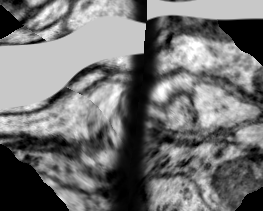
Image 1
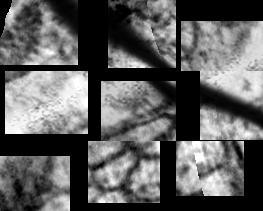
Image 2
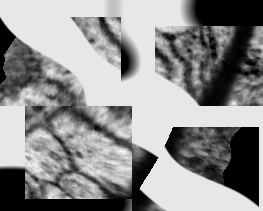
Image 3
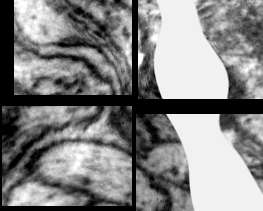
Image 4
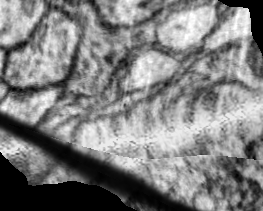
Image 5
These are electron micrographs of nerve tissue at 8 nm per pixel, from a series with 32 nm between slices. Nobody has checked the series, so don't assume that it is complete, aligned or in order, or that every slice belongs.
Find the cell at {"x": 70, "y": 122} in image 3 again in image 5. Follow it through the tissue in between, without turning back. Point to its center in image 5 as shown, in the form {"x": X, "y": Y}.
{"x": 45, "y": 63}

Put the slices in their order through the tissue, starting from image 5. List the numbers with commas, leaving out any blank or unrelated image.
5, 2, 3, 1, 4

